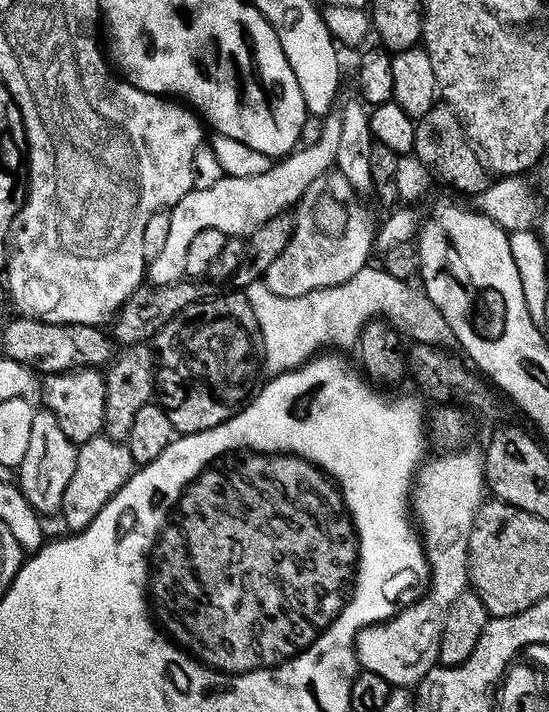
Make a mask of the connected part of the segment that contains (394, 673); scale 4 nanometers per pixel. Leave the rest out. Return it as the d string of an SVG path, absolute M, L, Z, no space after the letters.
M472 447L447 451L440 454L437 460L429 459L416 473L414 516L422 533L430 569L430 583L426 588L428 596L422 597L417 604L409 603L401 607L391 620L372 624L356 633L356 658L359 667L366 672L382 674L382 678L386 678L386 682L393 686L415 686L429 670L437 667L444 615L446 610L450 610L454 598L458 598L458 594L469 587L470 530L486 499L484 454L479 447Z

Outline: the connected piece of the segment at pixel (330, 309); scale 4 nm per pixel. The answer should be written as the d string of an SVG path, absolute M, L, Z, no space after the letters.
M365 266L354 274L354 278L346 278L346 282L338 286L310 290L310 294L302 294L298 298L274 294L263 279L243 289L244 297L250 302L250 310L254 310L254 318L258 318L264 343L263 367L267 371L269 368L269 373L279 374L308 363L328 349L355 349L363 328L373 318L383 318L405 333L412 332L411 339L418 343L432 344L445 350L459 349L460 343L458 338L454 338L454 330L450 330L450 322L442 318L434 302L430 302L423 291L416 289L415 292L409 281L386 274L382 266L372 267Z

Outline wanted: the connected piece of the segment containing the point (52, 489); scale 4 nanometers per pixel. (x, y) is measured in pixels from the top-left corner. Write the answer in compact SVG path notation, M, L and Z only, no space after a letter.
M40 406L35 409L34 422L30 422L30 446L18 469L20 493L26 498L26 502L30 502L34 511L47 514L65 507L64 495L74 474L77 447L75 442L66 438L62 426L58 426L58 418L54 418L48 408Z

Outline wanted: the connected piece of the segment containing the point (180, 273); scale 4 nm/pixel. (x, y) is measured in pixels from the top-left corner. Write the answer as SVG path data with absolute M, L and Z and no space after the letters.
M329 114L323 117L322 123L324 129L318 142L297 147L287 156L277 159L265 173L246 178L224 174L211 187L193 188L186 193L168 212L170 231L161 253L147 261L147 283L157 288L165 288L168 284L185 279L186 254L190 241L198 234L198 230L222 230L226 238L247 238L268 219L280 213L287 213L299 204L306 186L310 186L314 178L329 171L336 162L342 122L339 115Z

